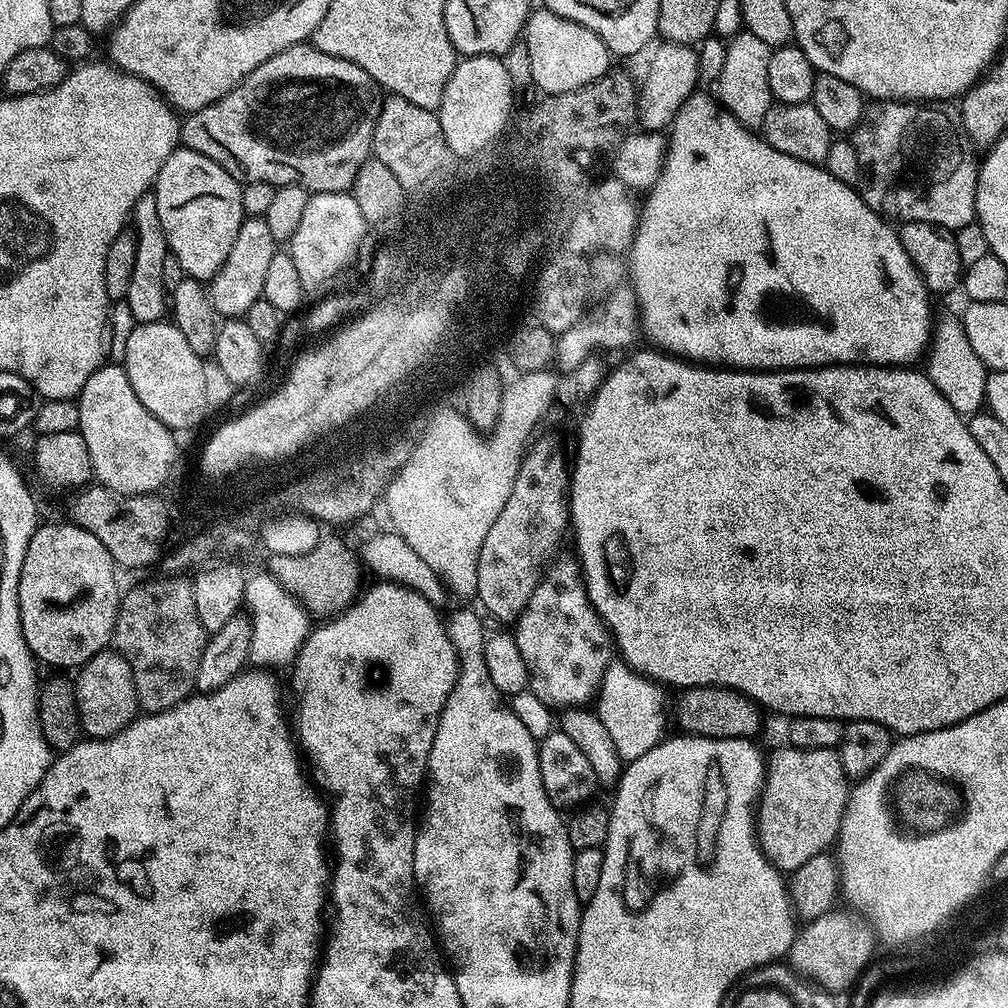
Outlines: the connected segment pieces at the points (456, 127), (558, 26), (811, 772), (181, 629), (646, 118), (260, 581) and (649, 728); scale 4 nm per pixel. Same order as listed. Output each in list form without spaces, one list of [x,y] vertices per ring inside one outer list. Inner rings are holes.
[[[466,56],[457,63],[446,82],[446,90],[438,109],[442,134],[453,157],[475,157],[484,146],[501,138],[509,127],[512,92],[514,86],[501,57]]]
[[[543,6],[537,8],[537,12],[536,9],[529,11],[522,33],[522,43],[526,50],[530,50],[532,84],[540,87],[541,93],[562,95],[566,91],[578,90],[588,83],[594,83],[609,74],[609,50],[602,38],[594,34],[594,30],[586,30],[586,26],[570,22]]]
[[[791,746],[783,747],[772,757],[767,757],[763,787],[754,808],[754,831],[764,857],[781,873],[791,874],[810,858],[833,847],[836,835],[840,832],[840,818],[848,801],[850,780],[844,774],[839,751],[830,748],[802,750]]]
[[[161,575],[159,579],[144,580],[121,595],[112,631],[115,651],[130,662],[136,699],[145,713],[172,708],[193,695],[206,643],[191,583],[183,575]]]
[[[668,41],[653,52],[644,78],[639,83],[636,100],[636,122],[643,131],[659,133],[667,129],[686,98],[699,85],[699,56],[695,47]]]
[[[267,571],[260,572],[257,576],[249,575],[245,579],[244,604],[247,613],[252,617],[249,661],[256,666],[291,665],[295,661],[300,647],[308,641],[310,631],[308,612]]]
[[[613,659],[600,683],[594,711],[618,750],[621,761],[631,762],[642,758],[646,750],[665,739],[664,727],[670,724],[670,712],[664,709],[663,687],[644,673],[636,671],[623,659]]]

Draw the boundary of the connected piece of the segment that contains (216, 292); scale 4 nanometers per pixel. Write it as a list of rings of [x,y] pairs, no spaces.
[[[245,219],[244,225],[238,230],[234,246],[230,246],[230,254],[226,254],[226,262],[222,262],[210,281],[212,304],[221,317],[243,317],[250,306],[263,297],[262,282],[266,282],[266,269],[270,267],[270,258],[274,258],[277,250],[278,242],[270,234],[270,226],[266,226],[264,219]]]

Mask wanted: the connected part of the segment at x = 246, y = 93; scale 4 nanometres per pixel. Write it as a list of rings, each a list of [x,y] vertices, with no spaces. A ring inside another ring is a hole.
[[[311,43],[295,44],[262,62],[234,90],[197,112],[187,113],[180,126],[180,144],[206,154],[235,180],[249,184],[293,184],[313,192],[348,192],[356,175],[373,155],[372,139],[380,118],[382,89],[354,62],[322,54]]]

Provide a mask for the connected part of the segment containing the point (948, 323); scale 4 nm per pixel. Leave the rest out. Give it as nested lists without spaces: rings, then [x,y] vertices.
[[[959,319],[946,320],[938,326],[939,324],[933,329],[926,354],[926,375],[956,412],[963,416],[973,415],[985,403],[985,378],[988,369],[974,352]]]

